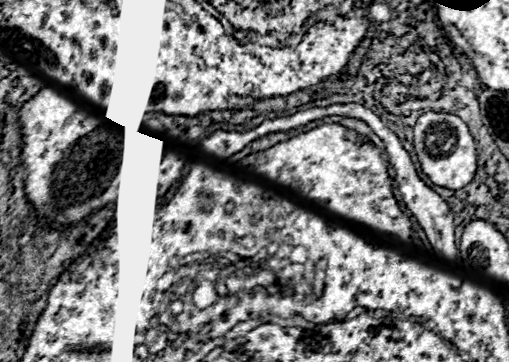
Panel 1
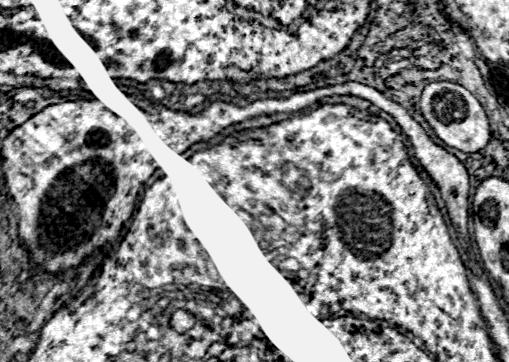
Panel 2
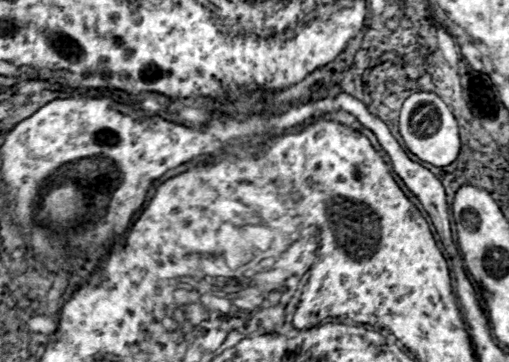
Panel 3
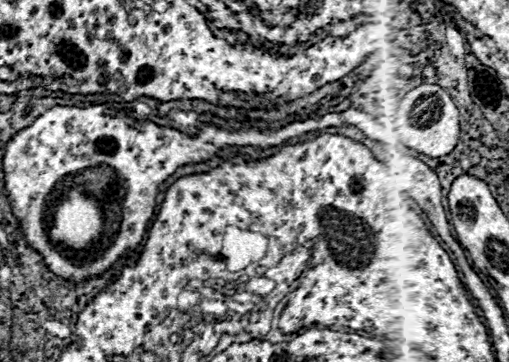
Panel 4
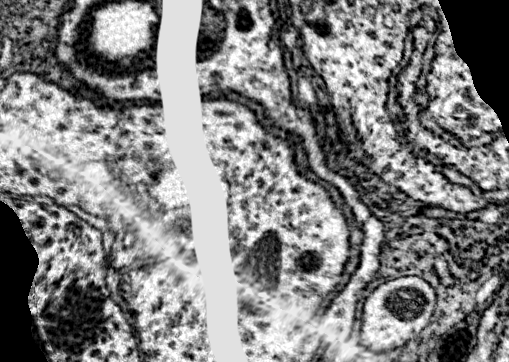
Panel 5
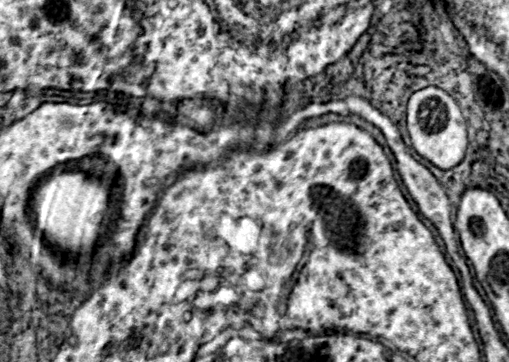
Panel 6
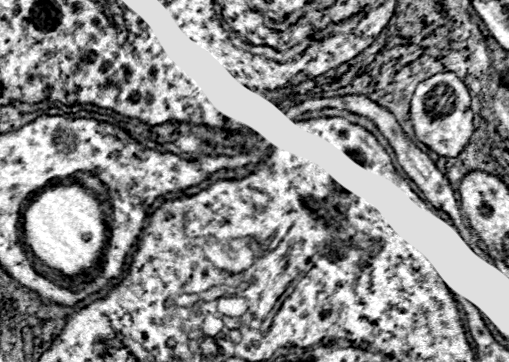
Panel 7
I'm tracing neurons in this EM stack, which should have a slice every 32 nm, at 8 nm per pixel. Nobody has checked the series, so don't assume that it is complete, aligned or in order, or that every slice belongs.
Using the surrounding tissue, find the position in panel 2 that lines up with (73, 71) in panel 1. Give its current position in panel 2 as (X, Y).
(110, 49)

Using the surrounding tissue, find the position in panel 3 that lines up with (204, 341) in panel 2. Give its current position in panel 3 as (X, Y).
(220, 332)

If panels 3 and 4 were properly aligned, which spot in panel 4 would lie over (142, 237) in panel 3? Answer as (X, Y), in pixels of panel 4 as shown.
(157, 242)

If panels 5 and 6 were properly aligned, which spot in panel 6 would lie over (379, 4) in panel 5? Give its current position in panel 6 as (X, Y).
(154, 4)

